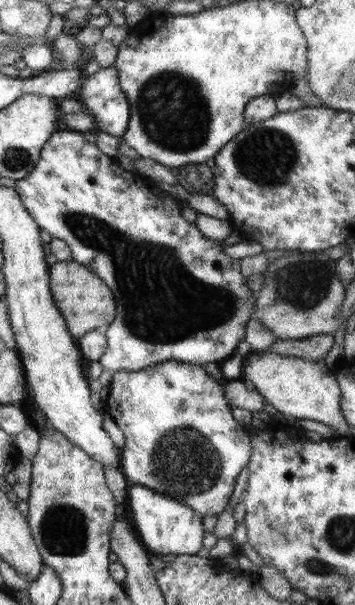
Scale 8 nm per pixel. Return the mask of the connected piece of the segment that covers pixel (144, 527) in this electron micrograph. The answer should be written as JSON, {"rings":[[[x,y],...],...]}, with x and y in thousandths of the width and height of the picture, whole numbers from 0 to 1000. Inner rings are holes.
{"rings":[[[369,802],[358,817],[358,843],[386,888],[403,896],[425,921],[462,916],[552,917],[569,909],[577,888],[572,853],[521,830],[479,818],[431,812],[400,802]]]}

